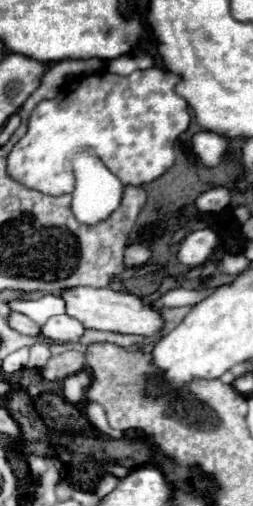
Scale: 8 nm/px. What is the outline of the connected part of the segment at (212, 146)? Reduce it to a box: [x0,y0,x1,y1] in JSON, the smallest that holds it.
[192,131,230,167]

